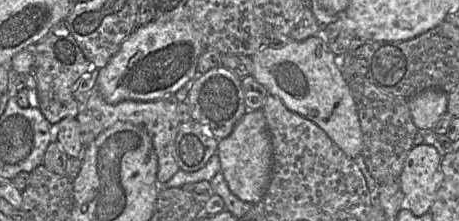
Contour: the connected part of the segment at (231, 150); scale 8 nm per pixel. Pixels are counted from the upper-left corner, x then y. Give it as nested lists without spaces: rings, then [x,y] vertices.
[[[247,111],[226,138],[219,140],[216,154],[230,191],[240,200],[256,204],[263,201],[271,178],[273,149],[263,111]]]

